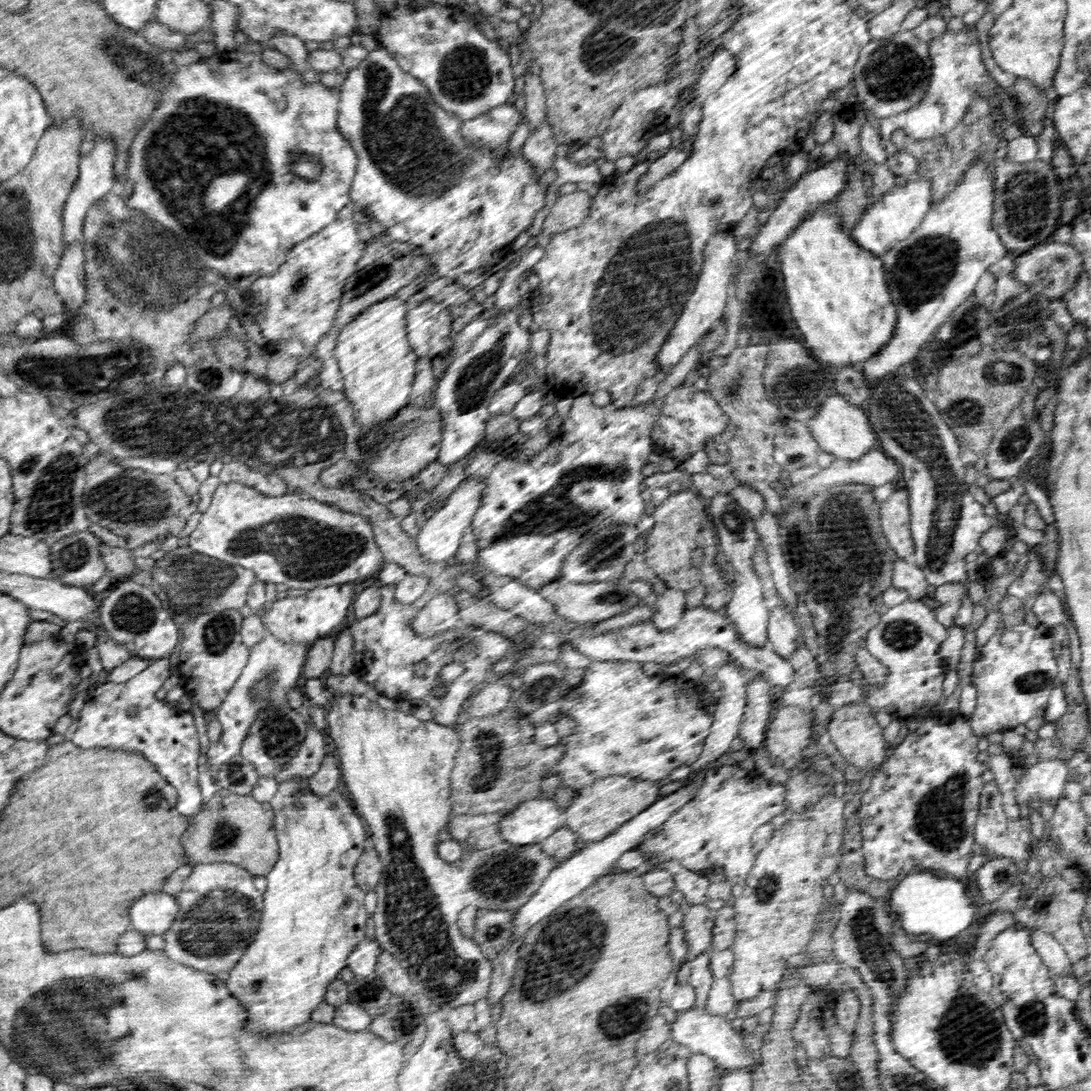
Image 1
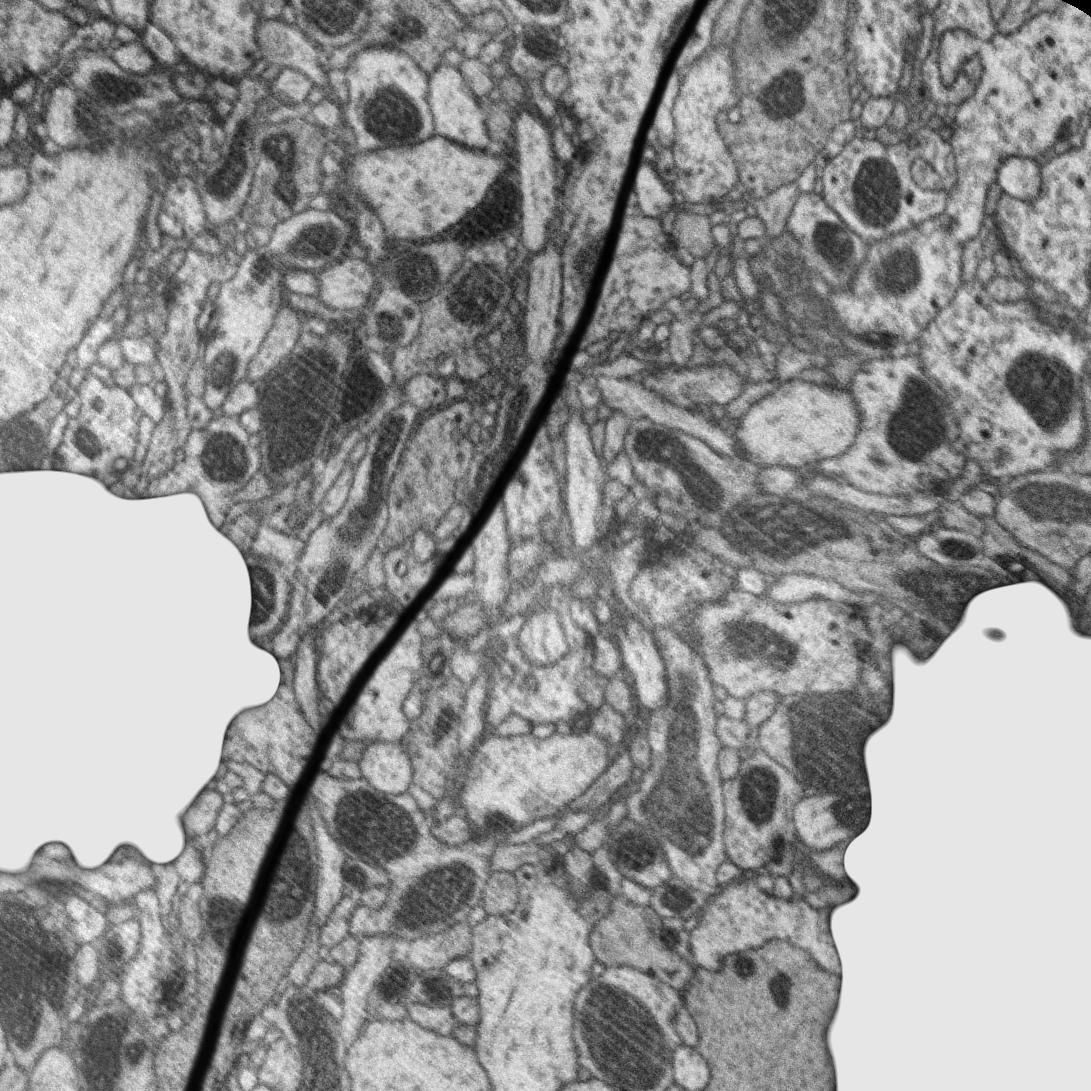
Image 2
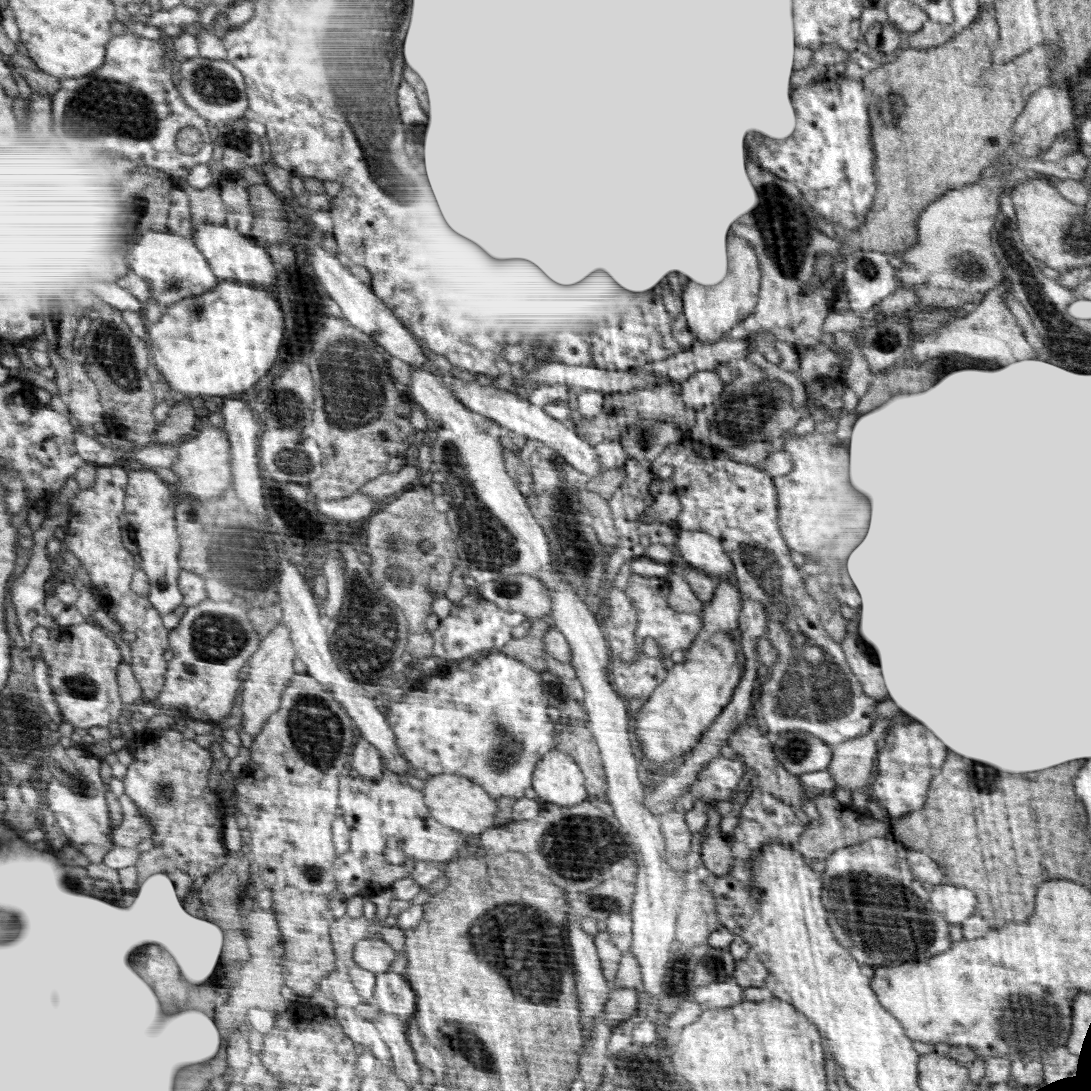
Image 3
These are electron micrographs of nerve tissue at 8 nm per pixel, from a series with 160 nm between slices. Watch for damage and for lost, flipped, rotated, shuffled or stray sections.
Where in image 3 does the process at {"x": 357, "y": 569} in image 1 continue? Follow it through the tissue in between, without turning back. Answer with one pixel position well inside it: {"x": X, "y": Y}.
{"x": 822, "y": 498}

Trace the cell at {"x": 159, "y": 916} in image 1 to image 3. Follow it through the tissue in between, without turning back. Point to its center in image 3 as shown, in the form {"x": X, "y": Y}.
{"x": 954, "y": 904}

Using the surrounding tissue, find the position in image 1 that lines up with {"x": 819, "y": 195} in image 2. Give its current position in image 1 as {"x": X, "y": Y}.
{"x": 511, "y": 107}

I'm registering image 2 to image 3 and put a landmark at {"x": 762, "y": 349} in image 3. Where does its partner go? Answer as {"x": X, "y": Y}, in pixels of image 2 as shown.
{"x": 821, "y": 484}

